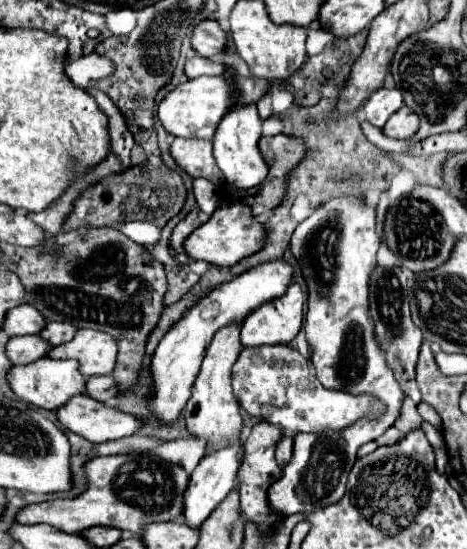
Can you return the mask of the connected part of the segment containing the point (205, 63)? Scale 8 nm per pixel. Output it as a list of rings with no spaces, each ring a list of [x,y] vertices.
[[[189,58],[185,64],[185,74],[187,78],[199,78],[199,76],[221,76],[225,72],[225,64],[213,62],[209,58]]]

